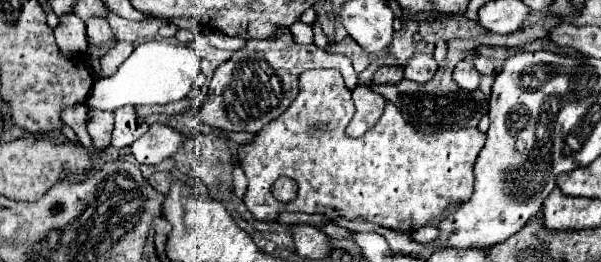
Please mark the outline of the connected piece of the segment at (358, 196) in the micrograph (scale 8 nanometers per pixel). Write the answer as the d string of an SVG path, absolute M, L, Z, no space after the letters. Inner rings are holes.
M309 70L301 74L299 96L287 108L283 116L269 122L253 140L239 144L235 150L237 162L243 168L249 184L243 196L247 210L265 224L275 224L281 212L305 212L305 214L327 214L331 218L349 218L375 222L379 226L415 232L415 228L433 224L443 216L447 206L463 204L471 196L473 188L473 162L485 145L485 134L477 128L461 128L445 132L441 136L423 136L411 128L401 112L393 104L385 102L381 120L365 132L361 138L345 136L345 124L353 118L351 90L345 88L337 70ZM279 176L289 176L299 184L297 198L293 202L277 202L271 194L271 186Z

